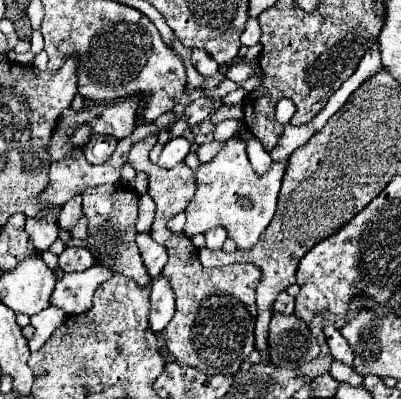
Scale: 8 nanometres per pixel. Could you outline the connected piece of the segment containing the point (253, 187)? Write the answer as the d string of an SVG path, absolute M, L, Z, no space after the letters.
M231 137L209 163L199 163L199 167L193 171L195 195L185 207L185 235L191 237L221 225L237 243L237 249L251 249L275 215L283 173L285 163L273 163L273 167L265 175L257 175L247 159L245 141L239 137Z

